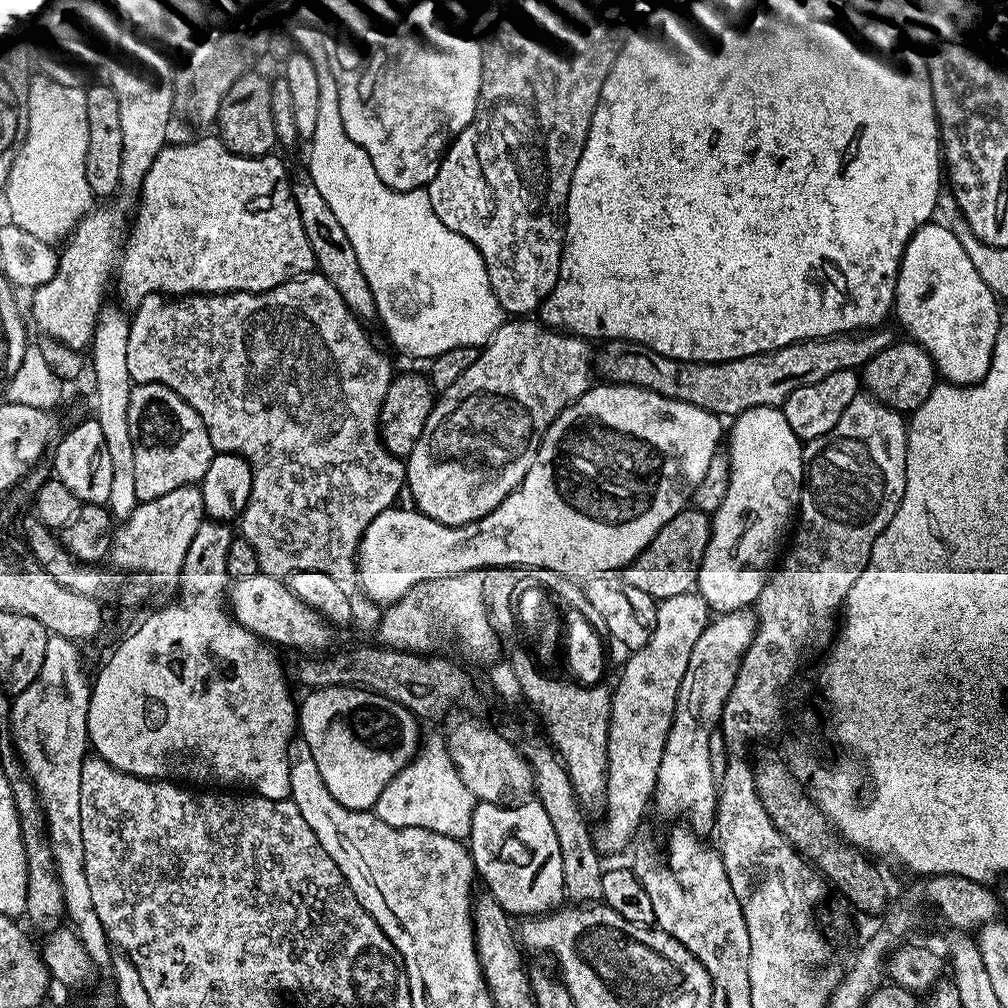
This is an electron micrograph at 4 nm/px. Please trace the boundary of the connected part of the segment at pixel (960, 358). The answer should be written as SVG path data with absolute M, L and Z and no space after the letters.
M929 221L915 232L903 252L903 260L896 278L893 311L908 330L911 335L909 337L927 350L937 373L947 383L959 386L976 384L989 372L993 348L1002 327L998 304L999 299L979 277L970 256L962 249L962 244L950 230Z

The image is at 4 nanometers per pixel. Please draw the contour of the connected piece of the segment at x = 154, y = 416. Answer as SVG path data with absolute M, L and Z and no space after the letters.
M133 383L132 389L130 390L130 398L128 399L128 425L130 426L132 445L134 446L134 494L136 495L137 501L143 502L146 500L153 500L162 494L170 494L170 490L199 485L200 479L206 474L206 466L210 466L210 462L214 455L214 449L210 442L210 434L206 430L202 418L181 396L179 396L179 394L177 394L177 392L161 384Z

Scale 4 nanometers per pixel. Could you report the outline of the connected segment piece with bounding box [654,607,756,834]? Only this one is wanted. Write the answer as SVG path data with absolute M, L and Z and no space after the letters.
M751 607L721 612L709 619L694 644L678 690L674 722L666 738L666 750L662 750L662 766L658 766L654 808L672 816L685 816L687 827L697 834L711 833L716 826L718 778L712 767L712 741L720 726L726 698L755 633L756 614Z

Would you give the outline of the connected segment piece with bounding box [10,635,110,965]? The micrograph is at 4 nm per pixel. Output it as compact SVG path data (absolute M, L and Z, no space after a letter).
M49 635L46 658L42 658L38 678L34 678L34 682L30 682L30 686L26 686L26 690L19 692L11 701L10 735L44 811L50 850L54 854L56 873L62 886L64 916L86 948L86 954L90 954L97 965L107 965L110 941L102 922L98 922L94 902L90 899L82 850L82 766L90 752L90 676L84 673L84 664L76 648L79 647L71 640Z

